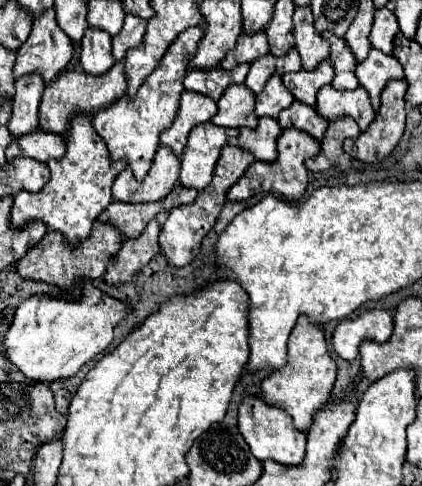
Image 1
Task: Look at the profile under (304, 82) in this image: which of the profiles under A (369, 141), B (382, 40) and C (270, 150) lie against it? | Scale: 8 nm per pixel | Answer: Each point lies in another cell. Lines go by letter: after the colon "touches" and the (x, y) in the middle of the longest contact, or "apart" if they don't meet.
A: apart
B: apart
C: apart

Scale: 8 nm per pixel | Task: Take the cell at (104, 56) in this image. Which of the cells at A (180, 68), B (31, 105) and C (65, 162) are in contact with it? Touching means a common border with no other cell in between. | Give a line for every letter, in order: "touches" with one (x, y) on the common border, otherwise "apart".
A: apart
B: apart
C: apart

